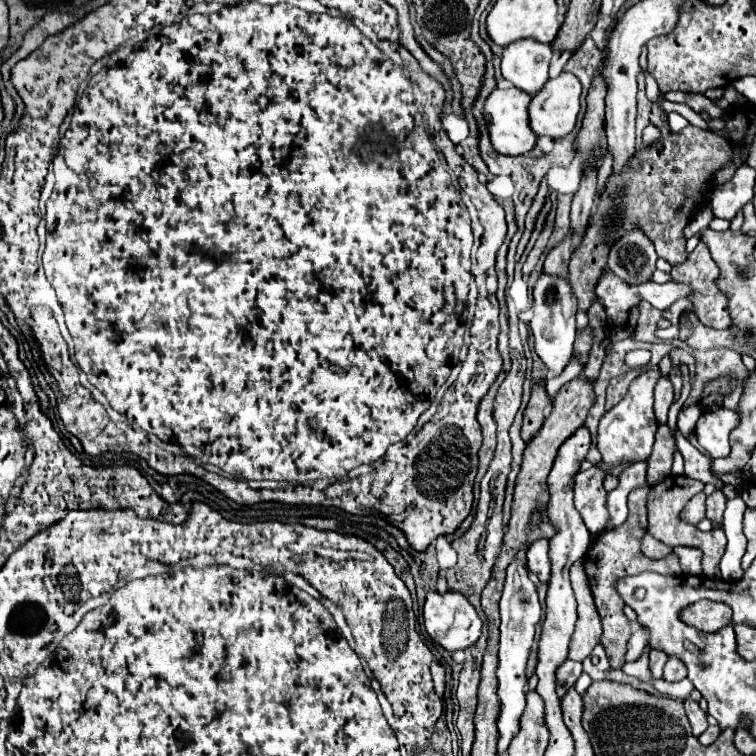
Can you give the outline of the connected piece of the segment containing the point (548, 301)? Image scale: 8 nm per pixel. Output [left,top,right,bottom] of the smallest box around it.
[530,274,578,376]

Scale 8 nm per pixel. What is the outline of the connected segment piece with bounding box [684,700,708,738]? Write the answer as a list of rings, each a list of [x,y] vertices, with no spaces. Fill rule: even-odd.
[[[684,700],[684,706],[686,706],[686,716],[690,720],[690,726],[692,726],[692,734],[698,738],[708,726],[706,712],[700,708],[698,702],[692,702],[692,700]]]

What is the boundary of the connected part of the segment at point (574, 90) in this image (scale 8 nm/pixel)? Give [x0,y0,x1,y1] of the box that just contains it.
[528,72,582,140]

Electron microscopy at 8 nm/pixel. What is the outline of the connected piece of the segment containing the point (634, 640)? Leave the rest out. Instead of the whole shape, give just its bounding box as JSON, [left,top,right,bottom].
[626,626,650,662]

